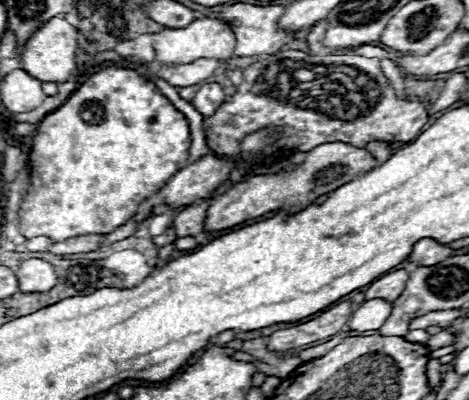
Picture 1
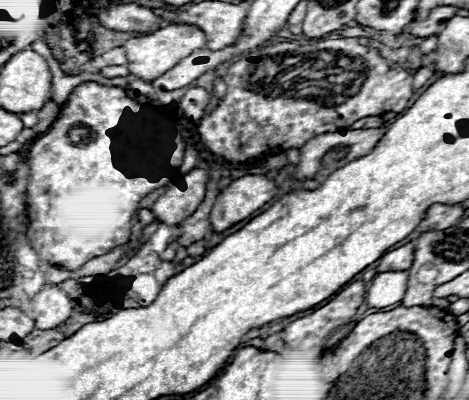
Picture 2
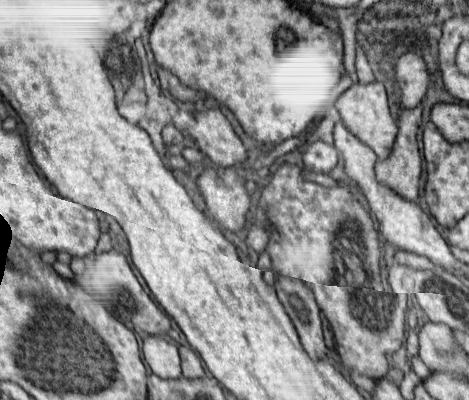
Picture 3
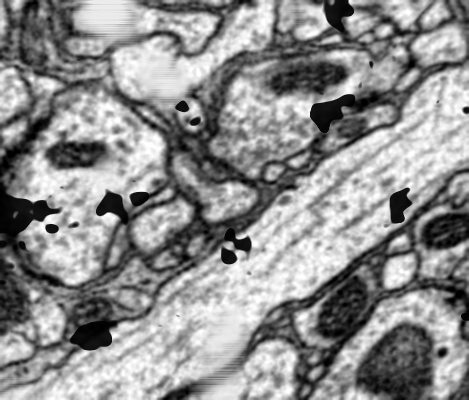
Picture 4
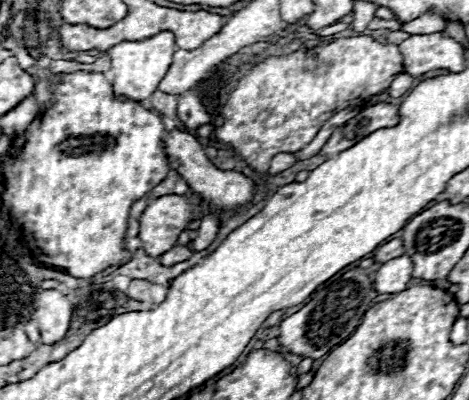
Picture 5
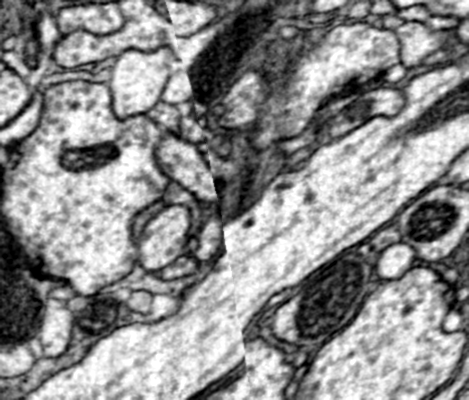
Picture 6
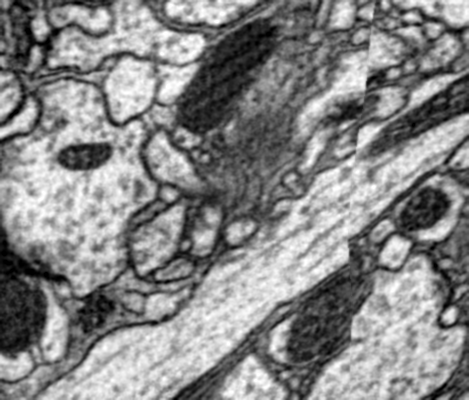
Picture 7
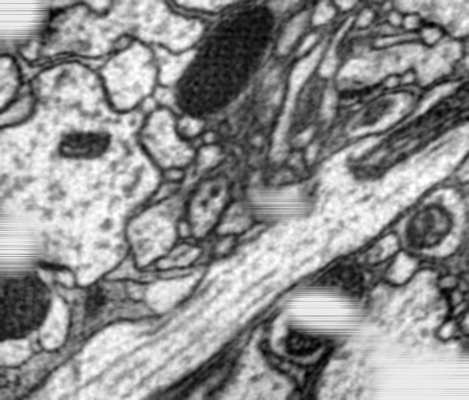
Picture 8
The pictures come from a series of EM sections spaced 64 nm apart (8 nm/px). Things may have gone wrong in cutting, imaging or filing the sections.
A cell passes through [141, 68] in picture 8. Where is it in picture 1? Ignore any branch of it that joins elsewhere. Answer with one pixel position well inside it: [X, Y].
[210, 37]

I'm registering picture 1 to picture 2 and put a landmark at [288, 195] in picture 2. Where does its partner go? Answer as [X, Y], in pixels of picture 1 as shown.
[290, 203]

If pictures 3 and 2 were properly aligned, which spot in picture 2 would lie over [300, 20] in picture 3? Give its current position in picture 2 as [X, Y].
[59, 121]

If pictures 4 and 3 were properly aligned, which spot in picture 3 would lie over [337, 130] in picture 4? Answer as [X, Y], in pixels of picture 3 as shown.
[305, 304]

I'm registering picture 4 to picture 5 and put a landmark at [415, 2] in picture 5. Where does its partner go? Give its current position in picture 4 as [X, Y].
[412, 12]

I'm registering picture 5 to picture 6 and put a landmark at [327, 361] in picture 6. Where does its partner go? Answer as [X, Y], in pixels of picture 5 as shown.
[329, 373]

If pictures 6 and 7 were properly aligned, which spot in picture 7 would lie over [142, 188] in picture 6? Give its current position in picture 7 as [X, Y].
[137, 189]

